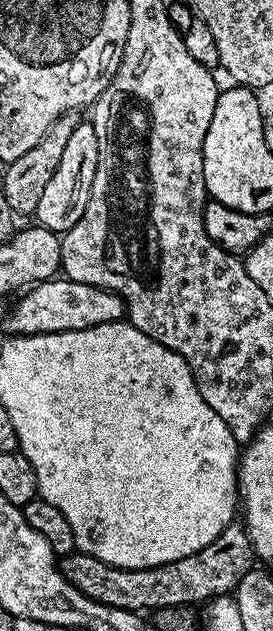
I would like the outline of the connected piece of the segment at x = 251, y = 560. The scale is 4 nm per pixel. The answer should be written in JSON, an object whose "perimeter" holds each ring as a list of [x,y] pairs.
{"perimeter":[[[233,520],[201,552],[193,552],[193,556],[185,556],[176,562],[161,564],[144,570],[126,570],[113,564],[105,564],[105,560],[97,560],[92,554],[68,554],[62,559],[61,569],[65,580],[73,584],[89,600],[97,600],[97,604],[105,604],[122,610],[136,612],[154,612],[170,606],[194,607],[195,602],[206,604],[212,598],[234,595],[241,584],[242,577],[256,565],[255,549],[247,535],[247,528],[242,521]]]}

